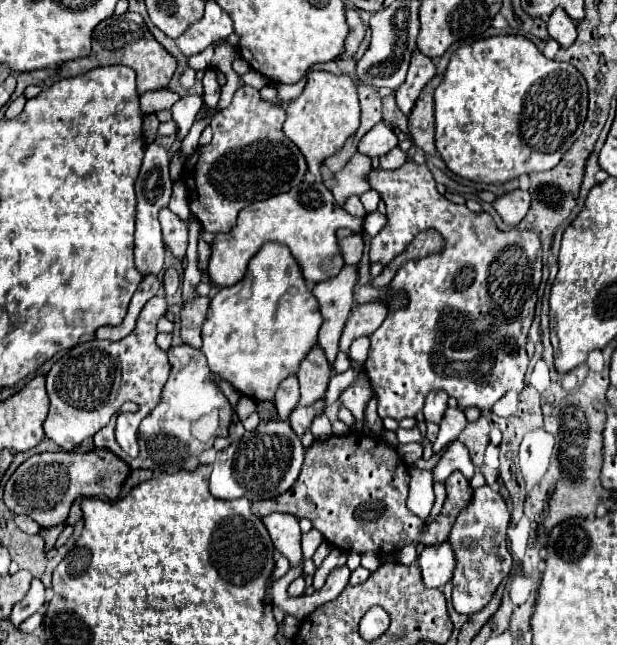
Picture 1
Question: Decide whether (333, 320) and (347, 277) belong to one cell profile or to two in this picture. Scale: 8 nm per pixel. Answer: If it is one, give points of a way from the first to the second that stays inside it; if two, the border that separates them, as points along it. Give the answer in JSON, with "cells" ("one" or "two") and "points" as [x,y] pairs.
{"cells":"one","points":[[343,299]]}

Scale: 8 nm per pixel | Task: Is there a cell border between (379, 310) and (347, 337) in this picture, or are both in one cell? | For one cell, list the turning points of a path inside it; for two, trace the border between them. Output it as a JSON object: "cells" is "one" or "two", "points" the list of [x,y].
{"cells":"one","points":[[352,322]]}

